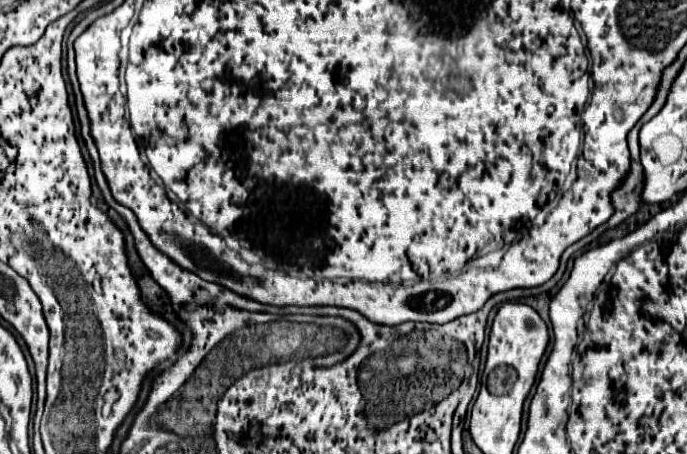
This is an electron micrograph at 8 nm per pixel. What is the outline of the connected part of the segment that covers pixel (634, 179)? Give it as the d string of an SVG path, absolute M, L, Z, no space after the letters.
M633 128L629 132L629 150L631 150L631 172L621 184L621 188L613 192L615 214L607 220L607 224L603 224L603 232L621 224L625 218L635 214L641 206L641 188L645 184L645 176L639 162L639 128Z

